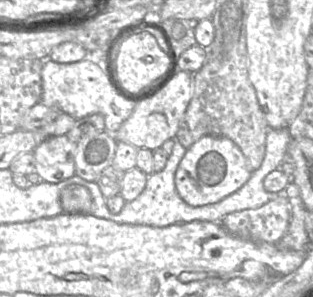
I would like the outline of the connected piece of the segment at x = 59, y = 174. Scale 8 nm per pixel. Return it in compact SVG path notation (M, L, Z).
M67 135L50 137L34 149L36 173L45 182L59 183L75 174L77 143Z

